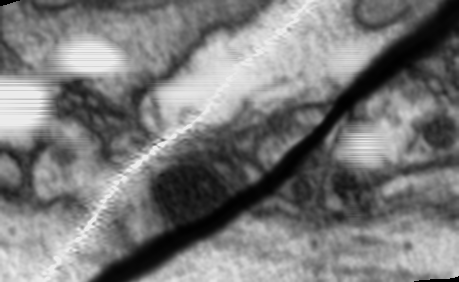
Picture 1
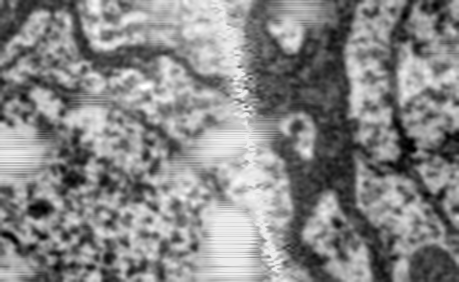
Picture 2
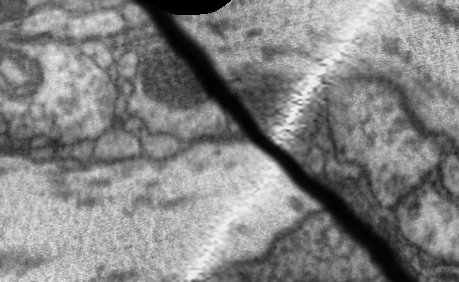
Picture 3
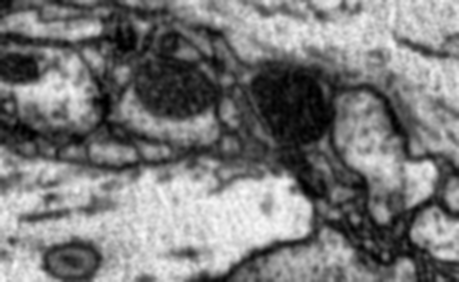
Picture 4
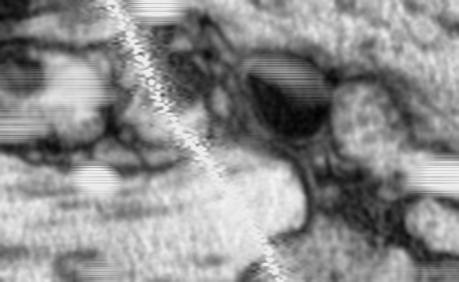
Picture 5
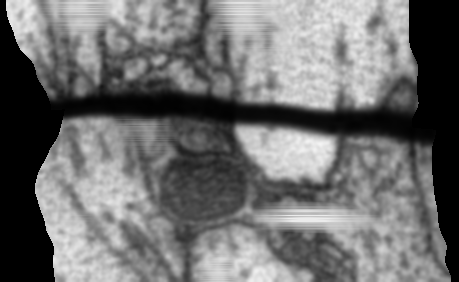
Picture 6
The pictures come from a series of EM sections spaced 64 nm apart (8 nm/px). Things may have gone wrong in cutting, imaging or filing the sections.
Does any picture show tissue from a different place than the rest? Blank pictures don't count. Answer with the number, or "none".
2

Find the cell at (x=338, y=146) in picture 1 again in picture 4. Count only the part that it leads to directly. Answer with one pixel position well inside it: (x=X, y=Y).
(x=122, y=74)

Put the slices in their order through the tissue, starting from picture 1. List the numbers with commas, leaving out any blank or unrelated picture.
1, 4, 5, 3, 6

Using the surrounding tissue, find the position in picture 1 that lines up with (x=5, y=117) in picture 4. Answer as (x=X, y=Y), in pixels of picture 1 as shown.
(x=437, y=73)

